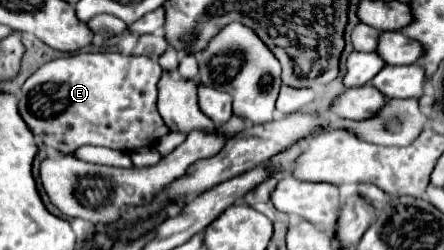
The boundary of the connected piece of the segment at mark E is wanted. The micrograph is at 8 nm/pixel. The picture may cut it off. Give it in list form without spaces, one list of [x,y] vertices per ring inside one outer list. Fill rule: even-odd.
[[[96,52],[96,54],[74,54],[52,60],[40,66],[22,86],[18,96],[18,112],[30,132],[38,136],[46,146],[58,152],[72,154],[84,144],[106,146],[120,152],[132,152],[142,146],[154,146],[162,136],[168,134],[166,124],[156,108],[158,80],[162,68],[148,56],[126,56],[120,52]]]

